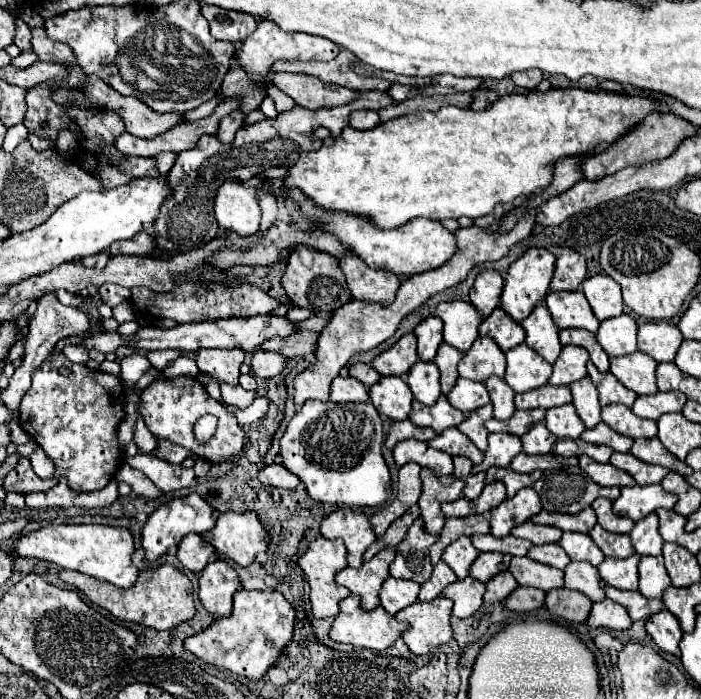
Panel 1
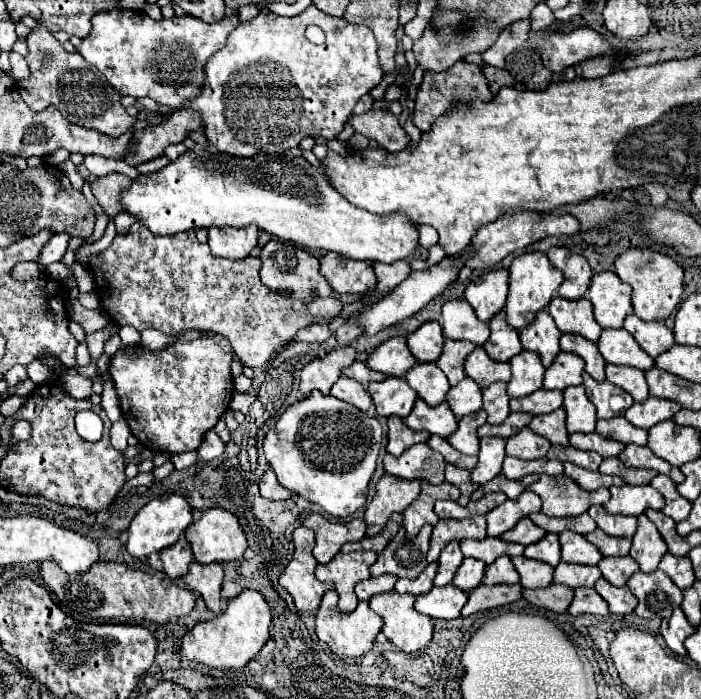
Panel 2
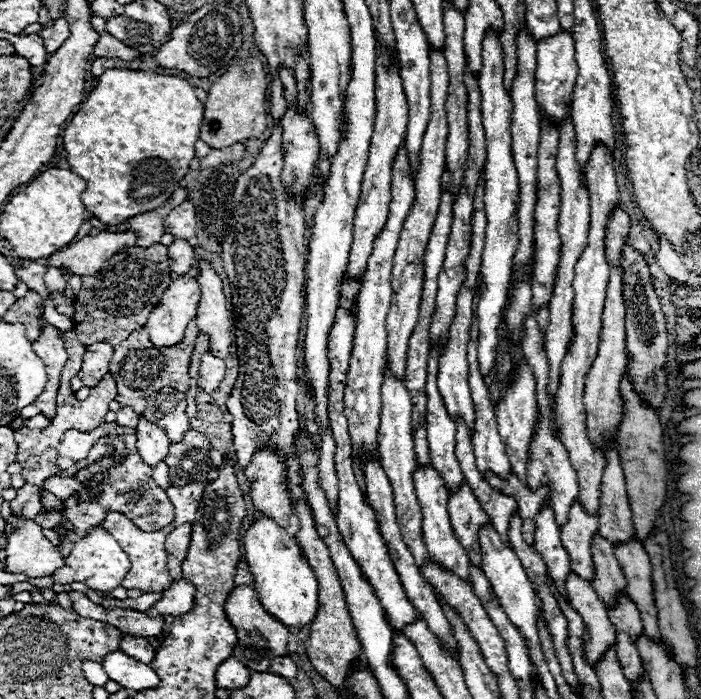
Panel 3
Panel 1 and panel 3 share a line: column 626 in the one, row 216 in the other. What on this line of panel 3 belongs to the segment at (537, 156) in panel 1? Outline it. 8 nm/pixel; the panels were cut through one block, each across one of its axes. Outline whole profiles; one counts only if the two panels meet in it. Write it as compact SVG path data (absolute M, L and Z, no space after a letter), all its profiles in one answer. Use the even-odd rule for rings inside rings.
M106 70L86 102L80 104L80 110L72 116L62 136L70 170L86 180L86 192L82 194L86 210L100 222L116 226L136 214L162 206L178 188L194 160L194 144L200 134L202 118L204 106L188 80L156 74L152 70Z

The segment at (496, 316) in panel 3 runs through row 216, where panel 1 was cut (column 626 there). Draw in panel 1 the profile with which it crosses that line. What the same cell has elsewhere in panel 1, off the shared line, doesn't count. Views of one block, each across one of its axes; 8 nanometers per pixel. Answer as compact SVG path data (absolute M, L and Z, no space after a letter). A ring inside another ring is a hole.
M636 484L630 488L622 488L620 498L614 502L614 514L638 522L656 508L674 508L674 504L676 496L662 490L660 484L648 484L648 486Z

